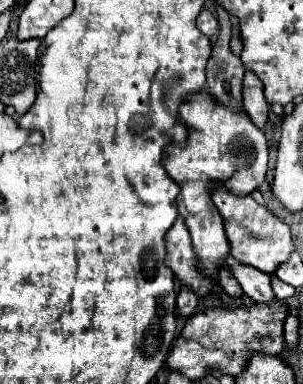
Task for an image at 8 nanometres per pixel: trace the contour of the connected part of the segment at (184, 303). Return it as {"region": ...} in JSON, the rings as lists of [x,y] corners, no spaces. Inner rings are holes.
{"region":[[[181,287],[179,295],[177,295],[177,311],[179,311],[179,317],[189,319],[195,313],[195,307],[197,307],[197,295],[191,293],[191,291],[187,291],[185,287]]]}

